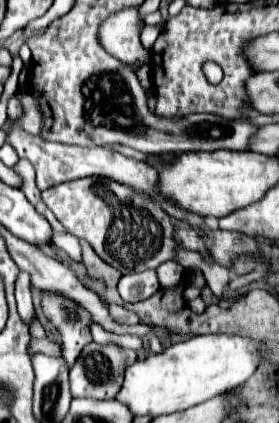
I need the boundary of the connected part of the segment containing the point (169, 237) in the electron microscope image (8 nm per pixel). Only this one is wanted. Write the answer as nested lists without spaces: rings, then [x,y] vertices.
[[[79,178],[71,182],[57,184],[43,190],[43,202],[57,216],[57,220],[67,228],[69,234],[85,238],[101,260],[117,268],[121,274],[155,270],[167,260],[179,260],[181,266],[197,266],[203,270],[211,292],[221,298],[223,290],[231,278],[231,272],[221,266],[205,264],[205,260],[191,250],[179,248],[173,240],[173,220],[163,212],[163,208],[149,196],[127,188],[125,184],[113,182],[109,178]]]

